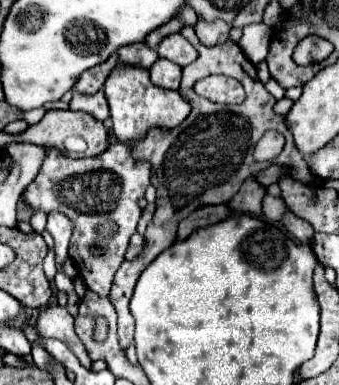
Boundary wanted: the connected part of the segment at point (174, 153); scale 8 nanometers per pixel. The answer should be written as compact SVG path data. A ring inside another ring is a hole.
M183 27L181 33L199 53L197 61L183 67L183 79L179 87L181 97L187 99L193 109L179 127L167 131L151 129L143 141L133 145L133 157L151 163L151 183L157 189L157 211L147 227L147 243L145 243L147 247L143 247L139 257L135 257L133 261L125 261L119 267L109 295L119 315L119 341L123 349L129 347L135 333L135 321L129 311L129 299L133 295L135 283L143 273L143 269L177 239L177 225L181 219L185 219L197 207L203 207L207 203L219 205L231 201L247 177L253 177L255 173L259 173L261 169L273 163L285 167L293 179L305 185L313 183L313 175L307 169L307 161L301 153L297 153L297 147L293 145L293 135L289 133L285 119L273 111L275 97L267 93L267 89L257 77L255 65L243 55L239 45L233 41L225 41L225 45L203 47L193 27ZM211 73L231 73L231 77L241 81L241 85L245 87L247 99L241 105L217 105L199 97L193 91L193 85L195 81L203 79L203 75L211 75ZM269 129L283 133L285 149L281 151L279 157L275 157L275 161L257 163L253 161L253 147Z

